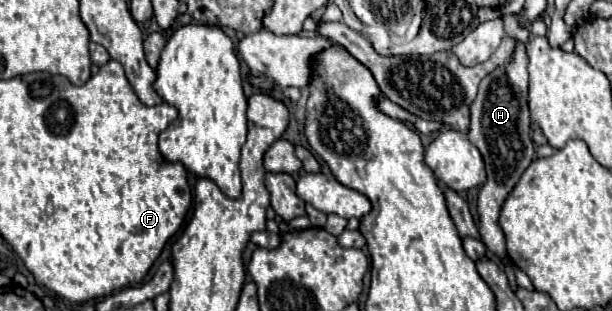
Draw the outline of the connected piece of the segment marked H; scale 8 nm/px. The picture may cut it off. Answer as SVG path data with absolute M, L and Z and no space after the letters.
M517 43L513 63L497 67L491 75L487 75L479 85L479 95L473 101L471 109L471 125L469 139L481 151L487 181L479 191L477 211L481 217L481 239L493 251L493 247L505 247L505 237L499 227L499 213L507 199L507 195L517 185L517 179L523 175L525 167L535 159L535 145L529 137L529 107L527 107L527 55L525 47Z

